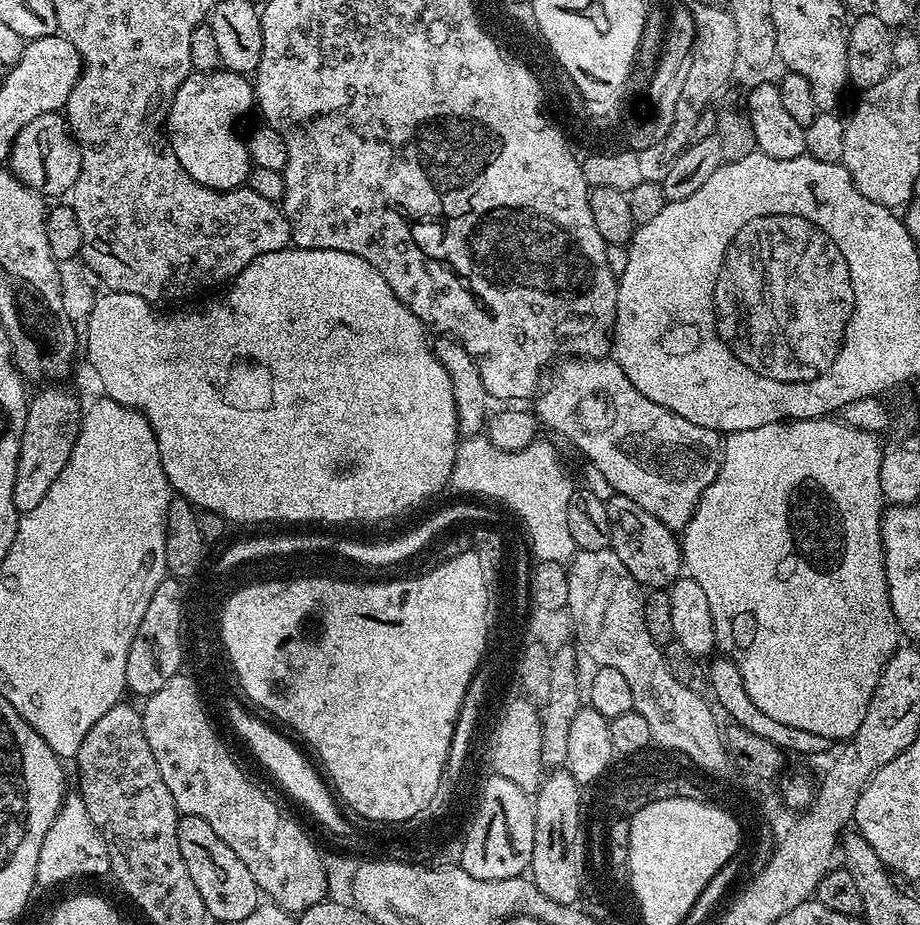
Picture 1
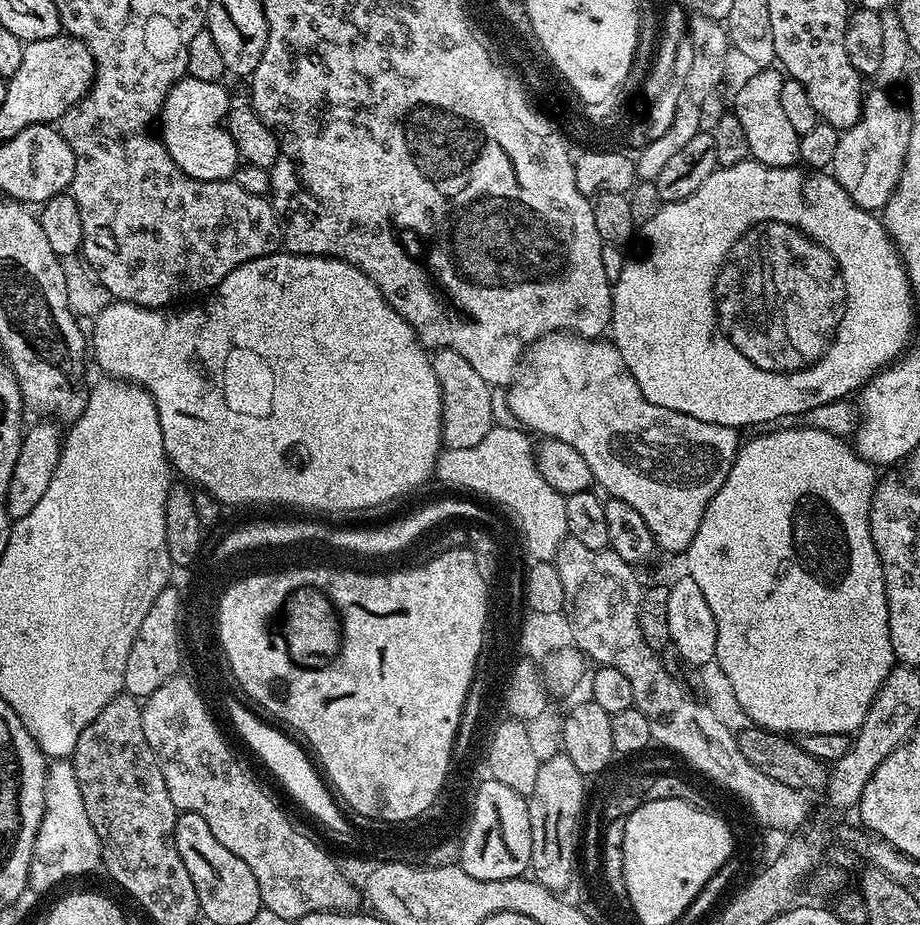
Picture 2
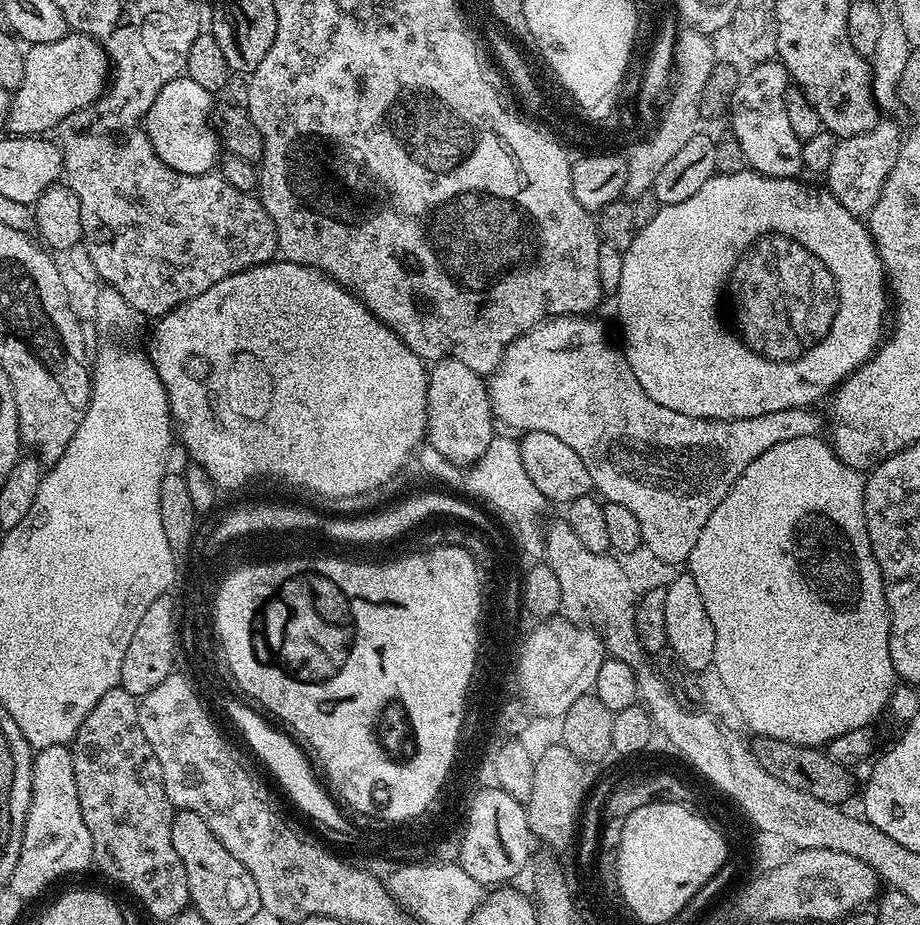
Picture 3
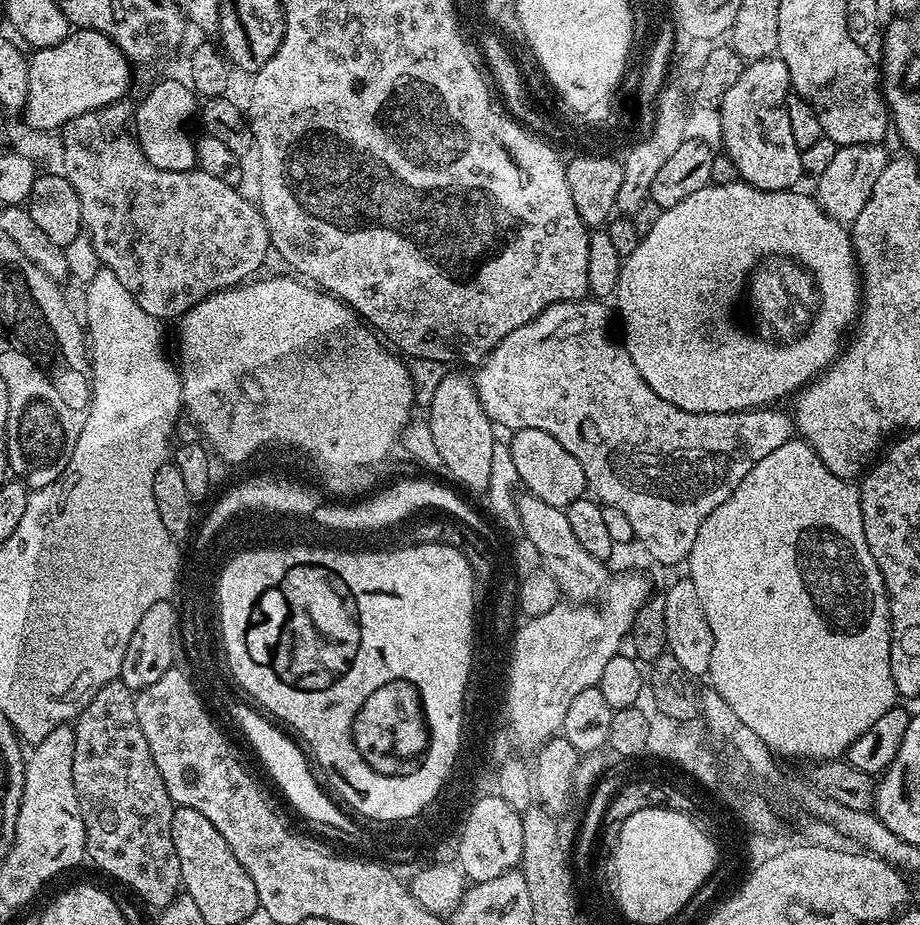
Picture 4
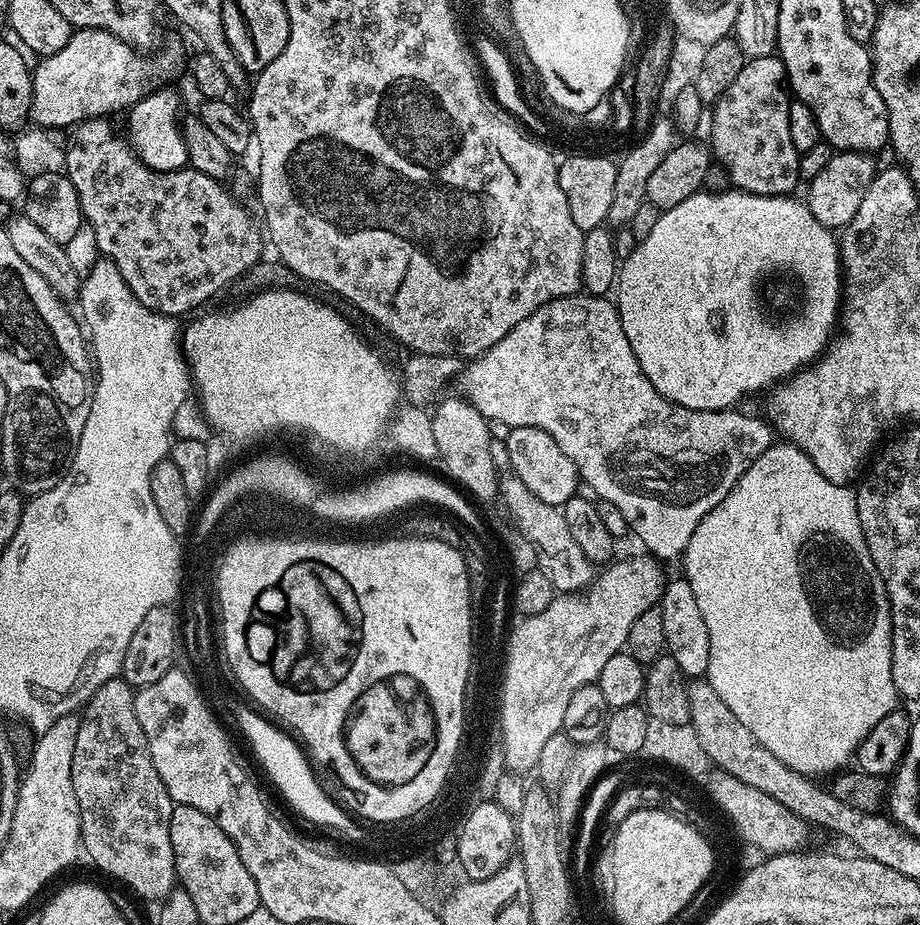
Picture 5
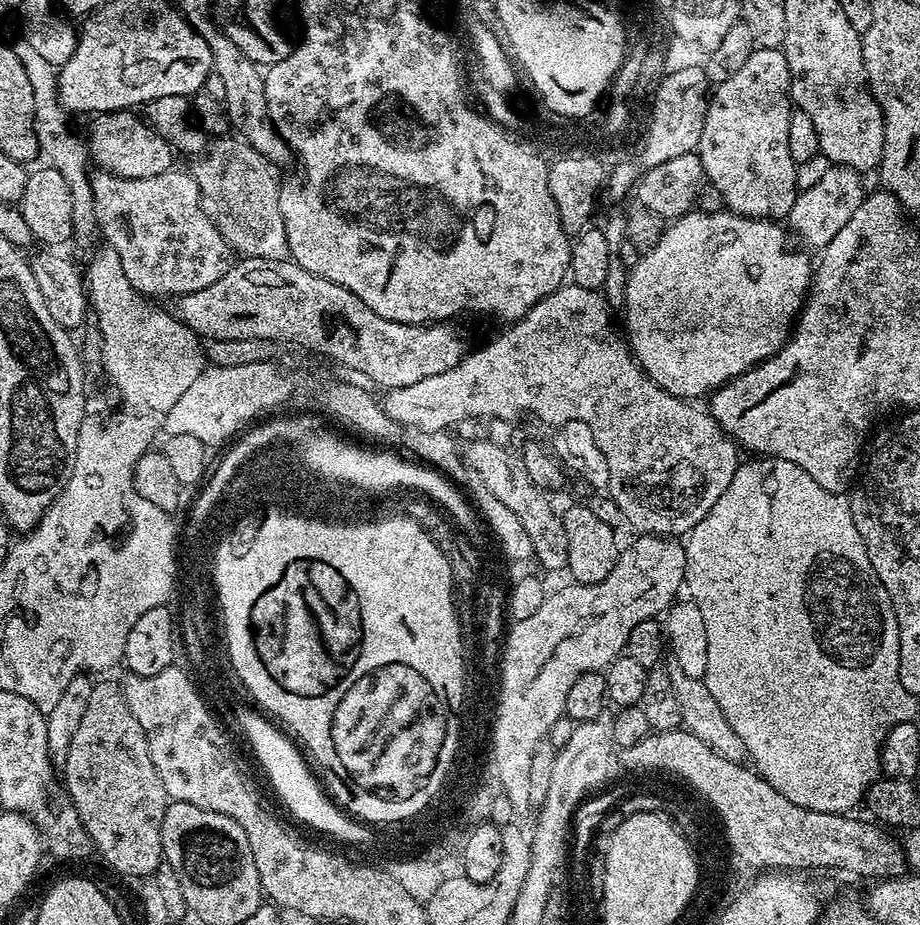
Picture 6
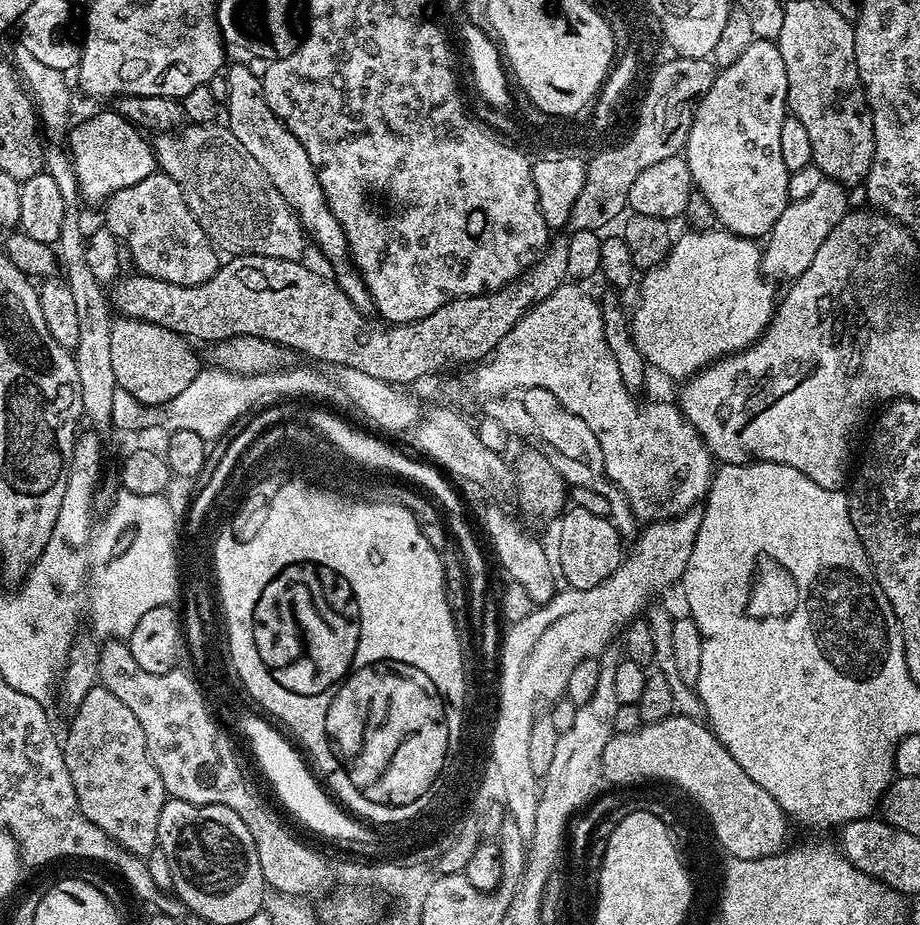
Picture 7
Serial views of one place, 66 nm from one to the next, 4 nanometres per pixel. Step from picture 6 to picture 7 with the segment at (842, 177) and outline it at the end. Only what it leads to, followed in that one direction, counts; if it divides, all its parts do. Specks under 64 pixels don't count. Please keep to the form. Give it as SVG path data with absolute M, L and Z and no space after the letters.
M826 178L822 186L815 188L814 194L788 203L786 210L782 210L782 218L774 222L762 244L760 267L765 277L777 276L780 280L791 282L807 270L810 262L814 262L814 254L818 254L818 246L826 242L830 230L834 230L834 226L838 226L850 210L848 196L844 192L847 192L845 185Z

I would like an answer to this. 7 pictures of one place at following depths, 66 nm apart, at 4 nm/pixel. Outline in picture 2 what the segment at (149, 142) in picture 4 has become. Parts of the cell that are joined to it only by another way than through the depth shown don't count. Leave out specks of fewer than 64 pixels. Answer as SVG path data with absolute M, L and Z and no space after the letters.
M185 75L166 94L166 102L160 111L158 135L166 146L170 158L178 162L178 166L190 178L195 180L230 180L236 175L236 169L242 161L240 151L234 146L234 138L230 138L226 127L230 102L225 85L220 82L202 82L199 78Z

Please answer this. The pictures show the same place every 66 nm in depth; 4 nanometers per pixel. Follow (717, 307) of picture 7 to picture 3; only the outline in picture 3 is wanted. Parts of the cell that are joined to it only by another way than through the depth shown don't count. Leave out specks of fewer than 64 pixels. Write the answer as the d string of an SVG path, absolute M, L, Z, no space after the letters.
M751 170L729 176L711 176L706 186L694 194L694 198L661 206L658 214L650 218L645 228L637 231L634 242L630 242L623 252L622 282L618 282L618 290L614 294L620 328L624 331L622 351L630 370L634 370L634 378L638 378L638 386L642 386L642 390L646 390L646 394L650 394L658 406L678 410L678 414L690 414L690 418L707 420L758 418L778 410L816 406L827 392L829 395L850 373L857 372L880 347L886 332L890 292L867 223L846 210L823 187L807 188L804 184L796 183L800 182L770 178Z

